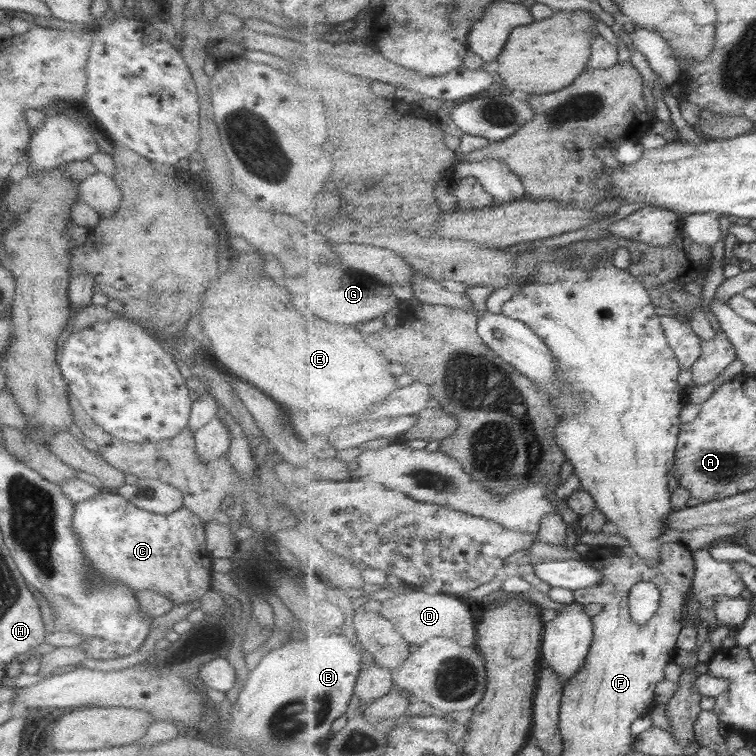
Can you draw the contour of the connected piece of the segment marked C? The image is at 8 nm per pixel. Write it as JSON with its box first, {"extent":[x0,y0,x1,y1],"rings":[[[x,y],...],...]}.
{"extent":[71,492,211,605],"rings":[[[97,492],[87,500],[73,504],[71,529],[81,545],[81,553],[91,562],[91,568],[97,568],[102,576],[111,578],[117,584],[129,586],[130,592],[151,590],[165,596],[175,605],[185,605],[204,596],[211,588],[211,554],[207,550],[204,534],[205,523],[181,506],[169,514],[157,514],[137,508],[117,493]]]}

